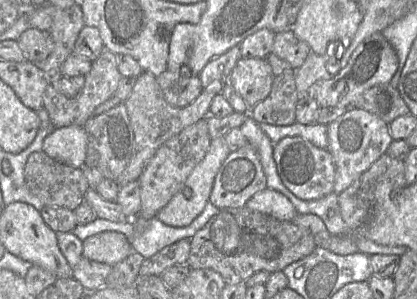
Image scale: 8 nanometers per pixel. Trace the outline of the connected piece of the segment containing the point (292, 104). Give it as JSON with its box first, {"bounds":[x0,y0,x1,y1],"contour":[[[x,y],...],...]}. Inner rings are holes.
{"bounds":[250,52,301,126],"contour":[[[273,52],[266,57],[273,71],[269,95],[250,109],[250,117],[258,123],[288,126],[296,122],[296,106],[301,98],[295,82],[296,70]]]}

